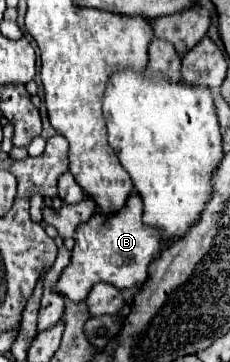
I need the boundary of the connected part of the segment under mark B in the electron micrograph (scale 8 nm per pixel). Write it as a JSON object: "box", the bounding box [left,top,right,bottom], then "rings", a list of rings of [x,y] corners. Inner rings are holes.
{"box":[54,194,162,300],"rings":[[[138,194],[130,196],[126,206],[114,214],[96,212],[86,224],[80,224],[74,232],[74,248],[70,264],[62,270],[58,282],[54,284],[54,292],[72,300],[86,300],[90,288],[98,282],[106,282],[116,286],[118,290],[126,290],[132,286],[140,286],[146,282],[148,264],[160,254],[162,240],[158,230],[142,224],[142,198]]]}

